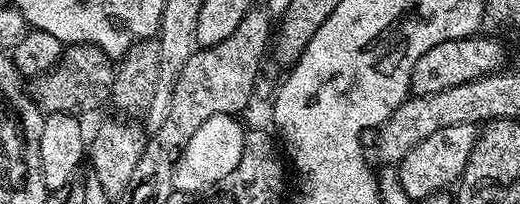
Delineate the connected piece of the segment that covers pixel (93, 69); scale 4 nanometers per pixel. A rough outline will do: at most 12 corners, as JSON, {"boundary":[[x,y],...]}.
{"boundary":[[67,45],[33,81],[47,113],[84,116],[110,100],[113,59]]}

